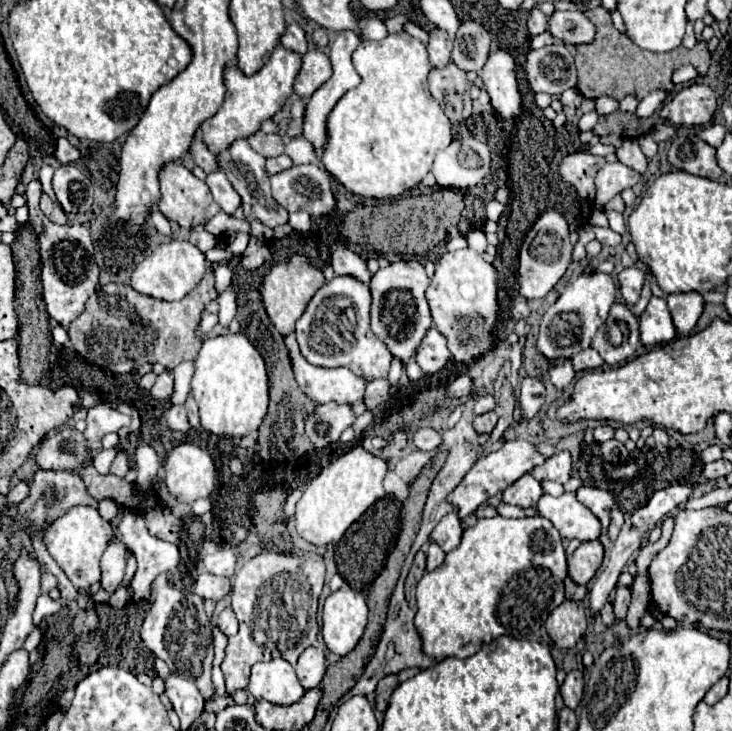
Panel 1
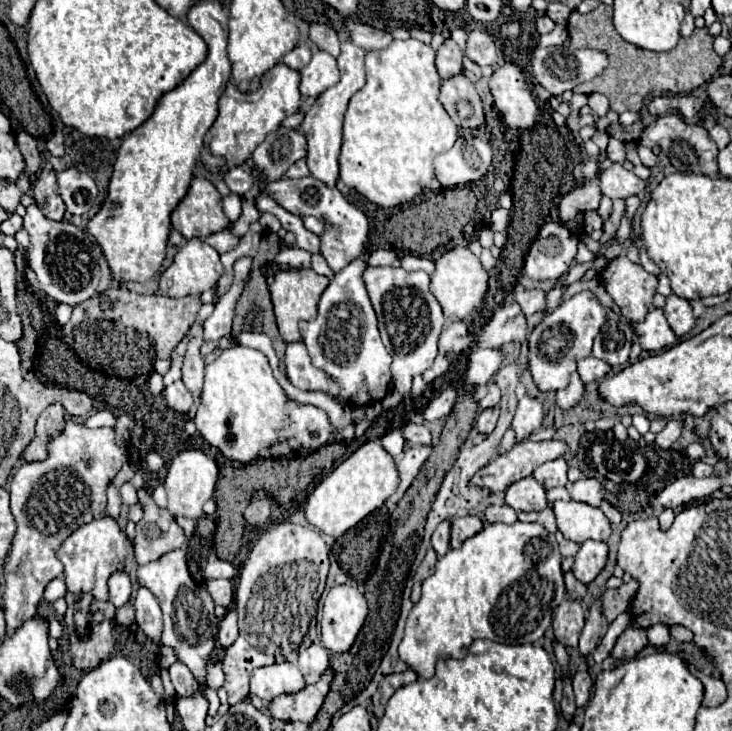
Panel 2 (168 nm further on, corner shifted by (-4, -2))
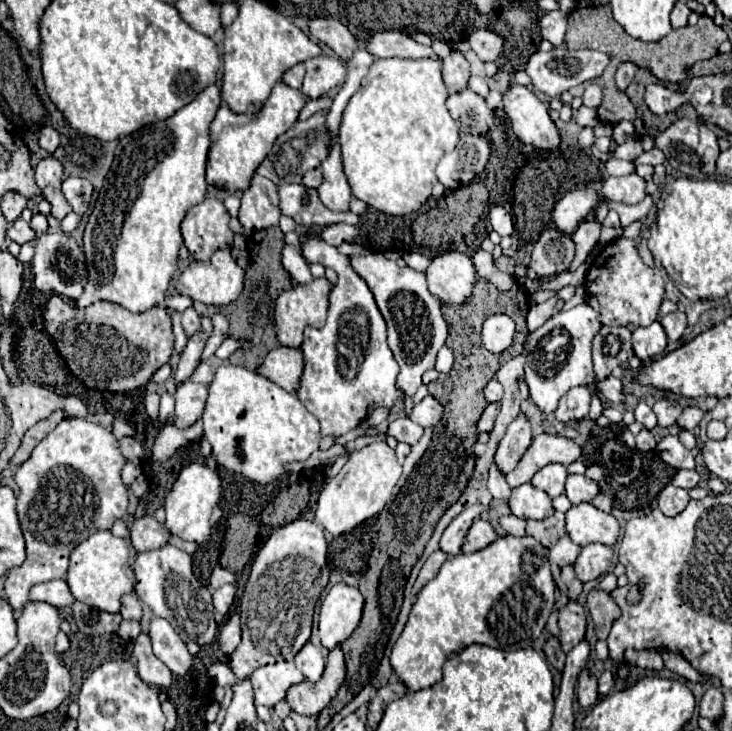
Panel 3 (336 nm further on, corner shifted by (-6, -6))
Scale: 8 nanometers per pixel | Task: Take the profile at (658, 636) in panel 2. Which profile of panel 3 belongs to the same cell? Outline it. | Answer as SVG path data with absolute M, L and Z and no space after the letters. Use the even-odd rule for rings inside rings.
M662 648L660 654L662 654L662 660L664 660L664 666L666 666L668 670L672 670L674 674L684 676L684 678L690 680L690 682L702 682L702 680L704 680L704 676L698 674L678 652L672 652L672 650Z

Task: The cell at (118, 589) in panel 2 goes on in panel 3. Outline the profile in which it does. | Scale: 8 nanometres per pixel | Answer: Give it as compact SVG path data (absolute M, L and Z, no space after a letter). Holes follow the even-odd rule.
M134 592L122 596L122 608L120 608L120 614L122 614L124 620L128 620L128 618L140 620L140 616L142 616L142 606L140 606L140 600L138 600L138 596L136 596Z

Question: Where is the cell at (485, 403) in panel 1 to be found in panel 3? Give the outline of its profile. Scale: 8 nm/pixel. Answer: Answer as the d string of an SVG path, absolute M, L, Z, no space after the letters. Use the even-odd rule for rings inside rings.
M498 380L488 382L488 386L484 388L484 398L486 398L486 402L500 402L502 400L502 386Z

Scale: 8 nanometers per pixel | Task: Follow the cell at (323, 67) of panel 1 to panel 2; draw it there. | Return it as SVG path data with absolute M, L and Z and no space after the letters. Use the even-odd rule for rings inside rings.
M318 50L312 54L312 60L308 66L300 70L300 92L302 96L318 96L326 88L334 86L340 78L336 58L326 54L324 50Z

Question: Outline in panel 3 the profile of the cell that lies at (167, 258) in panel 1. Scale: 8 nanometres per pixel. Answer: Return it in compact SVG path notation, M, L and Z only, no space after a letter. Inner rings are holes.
M216 250L210 258L210 262L200 262L200 260L192 260L190 266L182 272L182 276L176 282L176 292L190 296L196 302L202 304L214 304L214 306L222 306L222 304L230 304L238 298L240 290L244 286L244 270L234 262L232 254L226 250Z

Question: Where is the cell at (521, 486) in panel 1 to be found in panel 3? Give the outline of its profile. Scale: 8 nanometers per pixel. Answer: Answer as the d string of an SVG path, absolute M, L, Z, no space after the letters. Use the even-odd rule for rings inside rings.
M526 482L518 488L512 488L512 494L508 498L508 506L514 516L524 518L524 520L528 520L528 518L544 520L554 514L550 496L542 490L538 490L536 486L532 486L530 482Z

